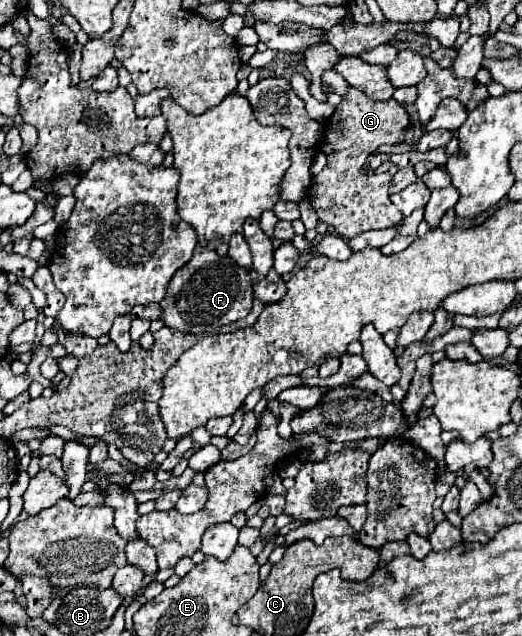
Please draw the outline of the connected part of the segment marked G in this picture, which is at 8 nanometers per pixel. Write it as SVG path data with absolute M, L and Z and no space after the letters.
M352 86L348 88L348 94L324 124L324 140L320 148L332 148L332 152L326 154L328 162L316 176L312 176L306 190L306 198L310 200L310 206L320 222L334 226L336 234L350 240L362 232L388 228L402 220L398 208L394 208L394 204L388 200L390 176L368 176L362 172L362 166L378 146L402 144L408 126L410 114L394 98L372 100L360 90Z

